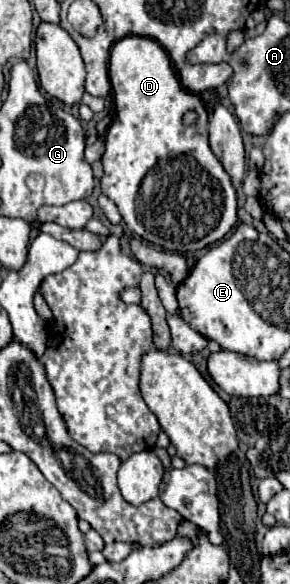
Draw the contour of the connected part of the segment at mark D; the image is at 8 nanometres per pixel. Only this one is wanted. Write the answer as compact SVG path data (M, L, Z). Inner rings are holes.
M130 35L114 45L110 57L110 81L114 89L116 117L106 133L102 193L116 203L130 231L166 251L190 253L220 241L236 223L238 199L230 175L208 145L208 115L200 99L180 85L168 53L148 37ZM188 111L198 113L196 125L182 123L182 117Z

